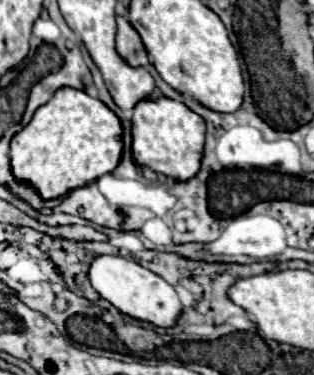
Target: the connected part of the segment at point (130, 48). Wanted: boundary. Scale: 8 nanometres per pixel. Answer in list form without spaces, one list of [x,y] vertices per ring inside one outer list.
[[[117,17],[117,39],[115,39],[115,49],[119,57],[133,65],[133,67],[145,67],[149,63],[149,57],[143,57],[143,43],[139,33],[129,25],[125,17]]]

